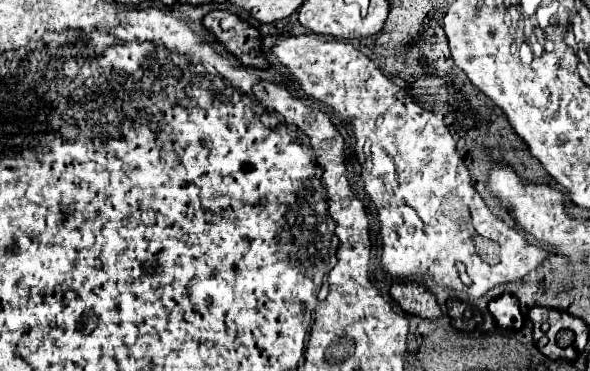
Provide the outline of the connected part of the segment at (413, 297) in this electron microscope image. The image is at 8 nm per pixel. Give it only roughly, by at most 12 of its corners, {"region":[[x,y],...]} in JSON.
{"region":[[417,283],[391,287],[391,297],[409,315],[437,321],[435,297]]}

